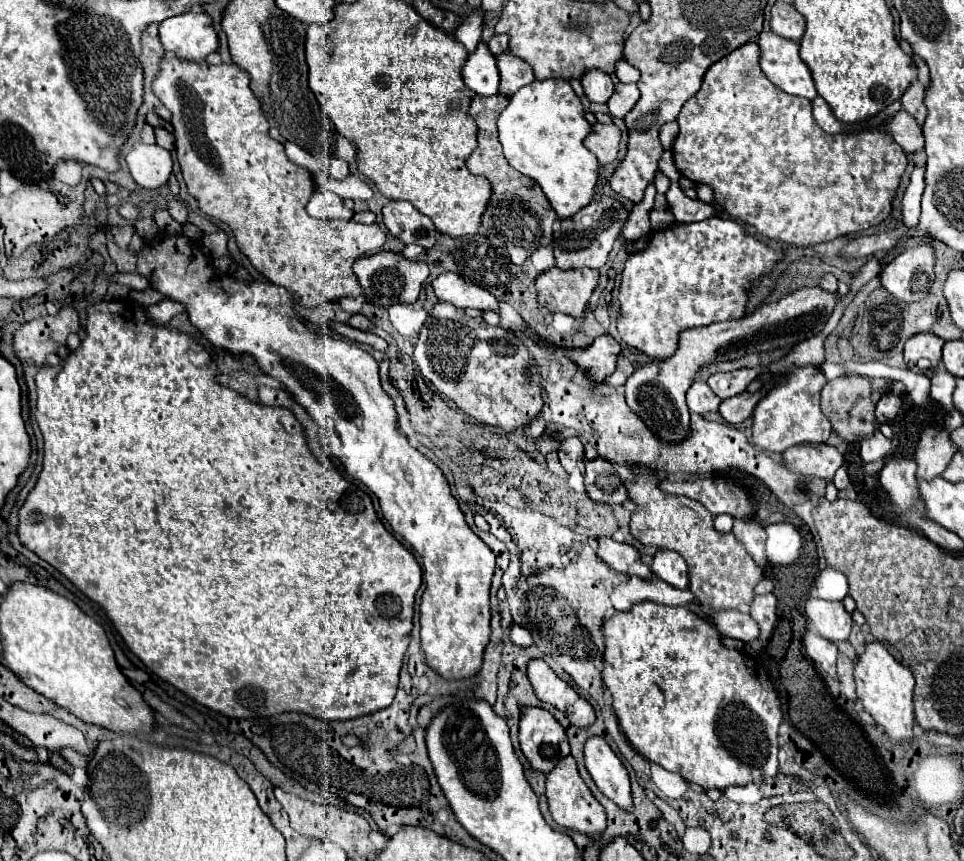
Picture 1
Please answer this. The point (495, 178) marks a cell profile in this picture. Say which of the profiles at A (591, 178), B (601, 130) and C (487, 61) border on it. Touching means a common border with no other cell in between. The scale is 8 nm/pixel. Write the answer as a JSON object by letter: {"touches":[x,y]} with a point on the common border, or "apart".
{"A":{"touches":[519,171]},"B":"apart","C":{"touches":[486,95]}}

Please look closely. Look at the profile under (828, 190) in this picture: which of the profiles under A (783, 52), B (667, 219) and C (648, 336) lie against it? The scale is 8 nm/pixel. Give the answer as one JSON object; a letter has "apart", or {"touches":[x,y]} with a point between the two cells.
{"A":{"touches":[772,81]},"B":"apart","C":{"touches":[732,218]}}

